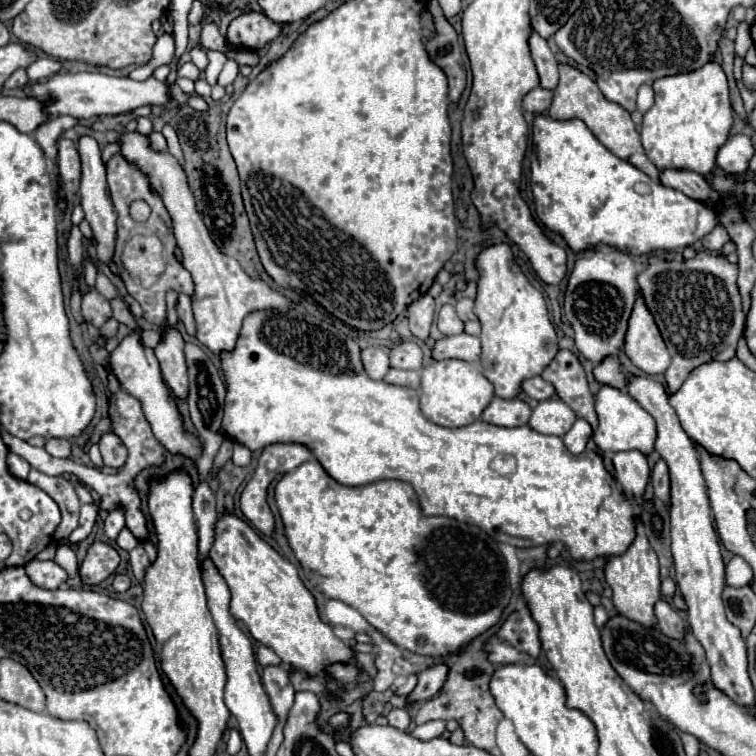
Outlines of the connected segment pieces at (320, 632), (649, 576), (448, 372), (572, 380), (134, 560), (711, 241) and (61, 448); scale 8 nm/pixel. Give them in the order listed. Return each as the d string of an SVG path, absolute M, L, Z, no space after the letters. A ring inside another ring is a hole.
M234 515L220 517L216 521L214 531L216 531L216 541L210 549L210 559L214 561L214 565L218 567L220 575L226 579L226 583L232 591L232 601L230 601L232 615L250 629L250 633L256 641L274 649L274 653L284 663L292 663L292 667L296 667L312 677L322 677L326 681L332 681L330 675L326 673L326 669L330 665L356 663L356 651L352 647L348 647L344 641L340 641L332 633L332 627L320 619L314 595L306 589L306 585L302 583L302 579L298 575L298 569L290 561L282 559L264 539L260 539L252 531L252 527L248 523L244 523L242 519L236 519Z
M636 519L636 537L634 537L632 545L626 549L626 553L606 559L604 577L606 577L606 583L610 585L610 589L614 591L612 601L614 601L614 607L618 609L618 613L622 613L628 619L638 621L638 623L642 623L646 627L654 627L656 625L654 603L660 599L658 557L656 557L654 549L650 547L650 541L648 541L648 535L646 535L646 527L644 527L642 519Z
M444 359L434 361L422 369L420 395L420 409L426 419L442 427L464 427L480 419L482 411L494 397L494 387L474 363Z
M560 349L556 357L546 365L542 377L552 383L556 395L568 403L568 407L582 419L586 419L592 429L596 429L598 417L594 411L594 395L588 389L586 373L574 353Z
M138 545L136 549L130 551L130 563L132 563L132 571L134 571L136 579L142 583L142 579L144 579L144 575L146 575L146 569L148 569L150 561L148 561L148 555L144 553L144 549L142 549L140 545Z
M716 225L704 239L702 239L702 245L704 249L710 249L710 251L720 251L724 243L728 243L730 237L726 233L726 229L722 225Z
M46 439L44 449L48 451L48 455L52 455L52 457L64 457L64 459L70 457L70 453L72 453L72 445L66 439Z

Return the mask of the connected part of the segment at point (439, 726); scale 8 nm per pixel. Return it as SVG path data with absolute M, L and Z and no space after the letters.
M428 721L428 723L424 723L424 725L414 727L412 735L414 735L416 739L420 739L420 741L428 741L428 739L440 737L440 735L444 733L444 727L446 727L444 721Z

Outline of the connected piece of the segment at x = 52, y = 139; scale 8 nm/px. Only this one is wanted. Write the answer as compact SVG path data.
M62 115L62 117L52 117L48 121L44 121L36 131L34 131L34 137L36 141L40 143L40 147L44 149L44 153L54 161L54 175L58 179L58 167L56 167L56 145L58 145L58 139L64 131L72 129L74 125L78 123L78 119L74 117L68 117L68 115Z

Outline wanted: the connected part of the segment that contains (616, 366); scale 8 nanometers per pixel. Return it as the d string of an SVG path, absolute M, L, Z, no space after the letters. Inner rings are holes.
M612 355L604 357L592 369L592 375L600 385L610 385L610 387L616 387L616 389L624 389L628 385L628 377L626 377L626 371L622 369L622 363Z

